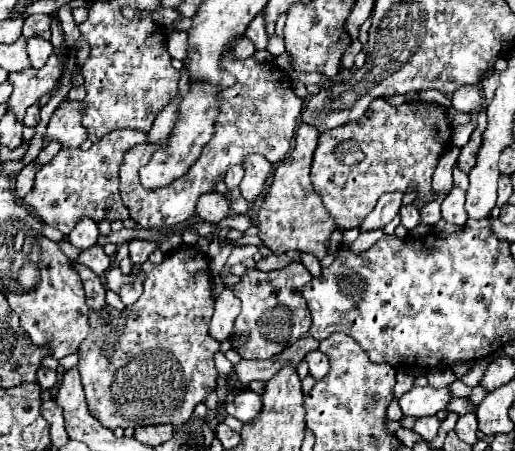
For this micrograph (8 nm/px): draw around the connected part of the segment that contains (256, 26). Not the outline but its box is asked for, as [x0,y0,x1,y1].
[246,16,268,50]

